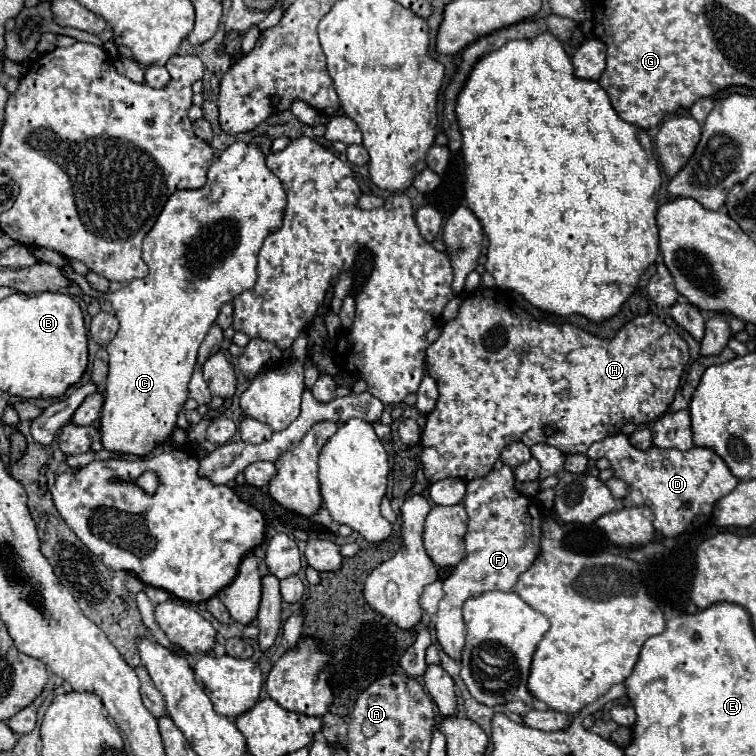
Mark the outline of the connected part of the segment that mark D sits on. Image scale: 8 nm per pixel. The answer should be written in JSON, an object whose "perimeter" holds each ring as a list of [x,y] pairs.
{"perimeter":[[[625,434],[607,436],[601,442],[591,444],[589,458],[607,458],[615,476],[625,480],[631,488],[623,506],[647,506],[655,514],[655,530],[665,536],[679,536],[685,530],[695,530],[709,522],[713,504],[723,498],[739,482],[727,464],[709,448],[691,448],[691,450],[661,450],[651,446],[649,450],[637,450],[629,444]]]}

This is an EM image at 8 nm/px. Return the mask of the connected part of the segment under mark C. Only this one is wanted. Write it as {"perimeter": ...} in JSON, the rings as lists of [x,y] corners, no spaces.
{"perimeter":[[[235,142],[231,144],[219,158],[215,164],[211,164],[209,172],[207,172],[207,182],[201,190],[179,190],[175,192],[167,204],[163,206],[155,226],[151,228],[151,232],[145,236],[143,240],[143,260],[147,262],[149,266],[149,274],[141,280],[133,280],[129,282],[125,288],[121,288],[119,292],[111,292],[111,294],[103,294],[93,290],[84,276],[77,274],[71,267],[62,267],[61,269],[71,282],[78,287],[88,296],[94,298],[102,298],[109,300],[113,304],[113,310],[115,310],[115,316],[119,320],[119,332],[117,336],[109,342],[107,346],[107,352],[109,352],[109,378],[107,378],[105,391],[104,391],[104,404],[103,412],[101,412],[101,424],[99,424],[99,432],[101,432],[101,444],[105,450],[109,452],[117,452],[117,454],[125,454],[125,456],[139,456],[139,458],[145,458],[149,456],[157,446],[165,444],[169,440],[169,436],[173,434],[175,430],[175,424],[177,424],[177,414],[179,410],[183,408],[185,400],[189,398],[189,378],[193,374],[193,368],[195,368],[195,362],[197,362],[197,350],[199,350],[199,344],[203,342],[203,338],[207,336],[207,332],[211,330],[211,326],[215,324],[215,318],[219,314],[219,308],[225,304],[225,302],[233,302],[235,296],[239,296],[241,292],[249,290],[255,286],[255,280],[257,280],[257,254],[263,246],[263,240],[265,236],[271,232],[271,228],[279,228],[281,224],[281,216],[283,216],[283,208],[285,208],[287,200],[285,200],[285,192],[283,192],[283,186],[281,186],[281,180],[269,172],[269,168],[265,166],[265,156],[259,152],[259,148],[255,144],[245,144],[245,142]]]}

